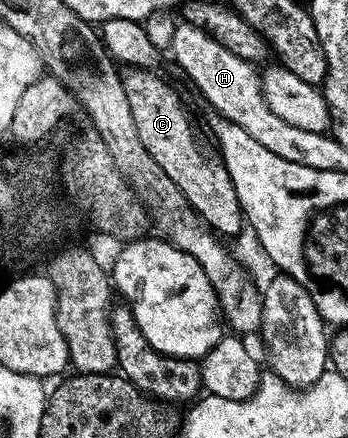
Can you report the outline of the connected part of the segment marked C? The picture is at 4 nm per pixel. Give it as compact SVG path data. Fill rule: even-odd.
M128 70L123 73L126 98L130 102L130 114L134 114L134 126L142 146L150 150L150 158L166 170L166 175L190 202L190 206L206 221L212 231L221 237L236 236L245 231L244 212L240 209L234 182L228 176L219 159L208 160L206 153L196 141L192 120L180 101L180 96L152 70Z

